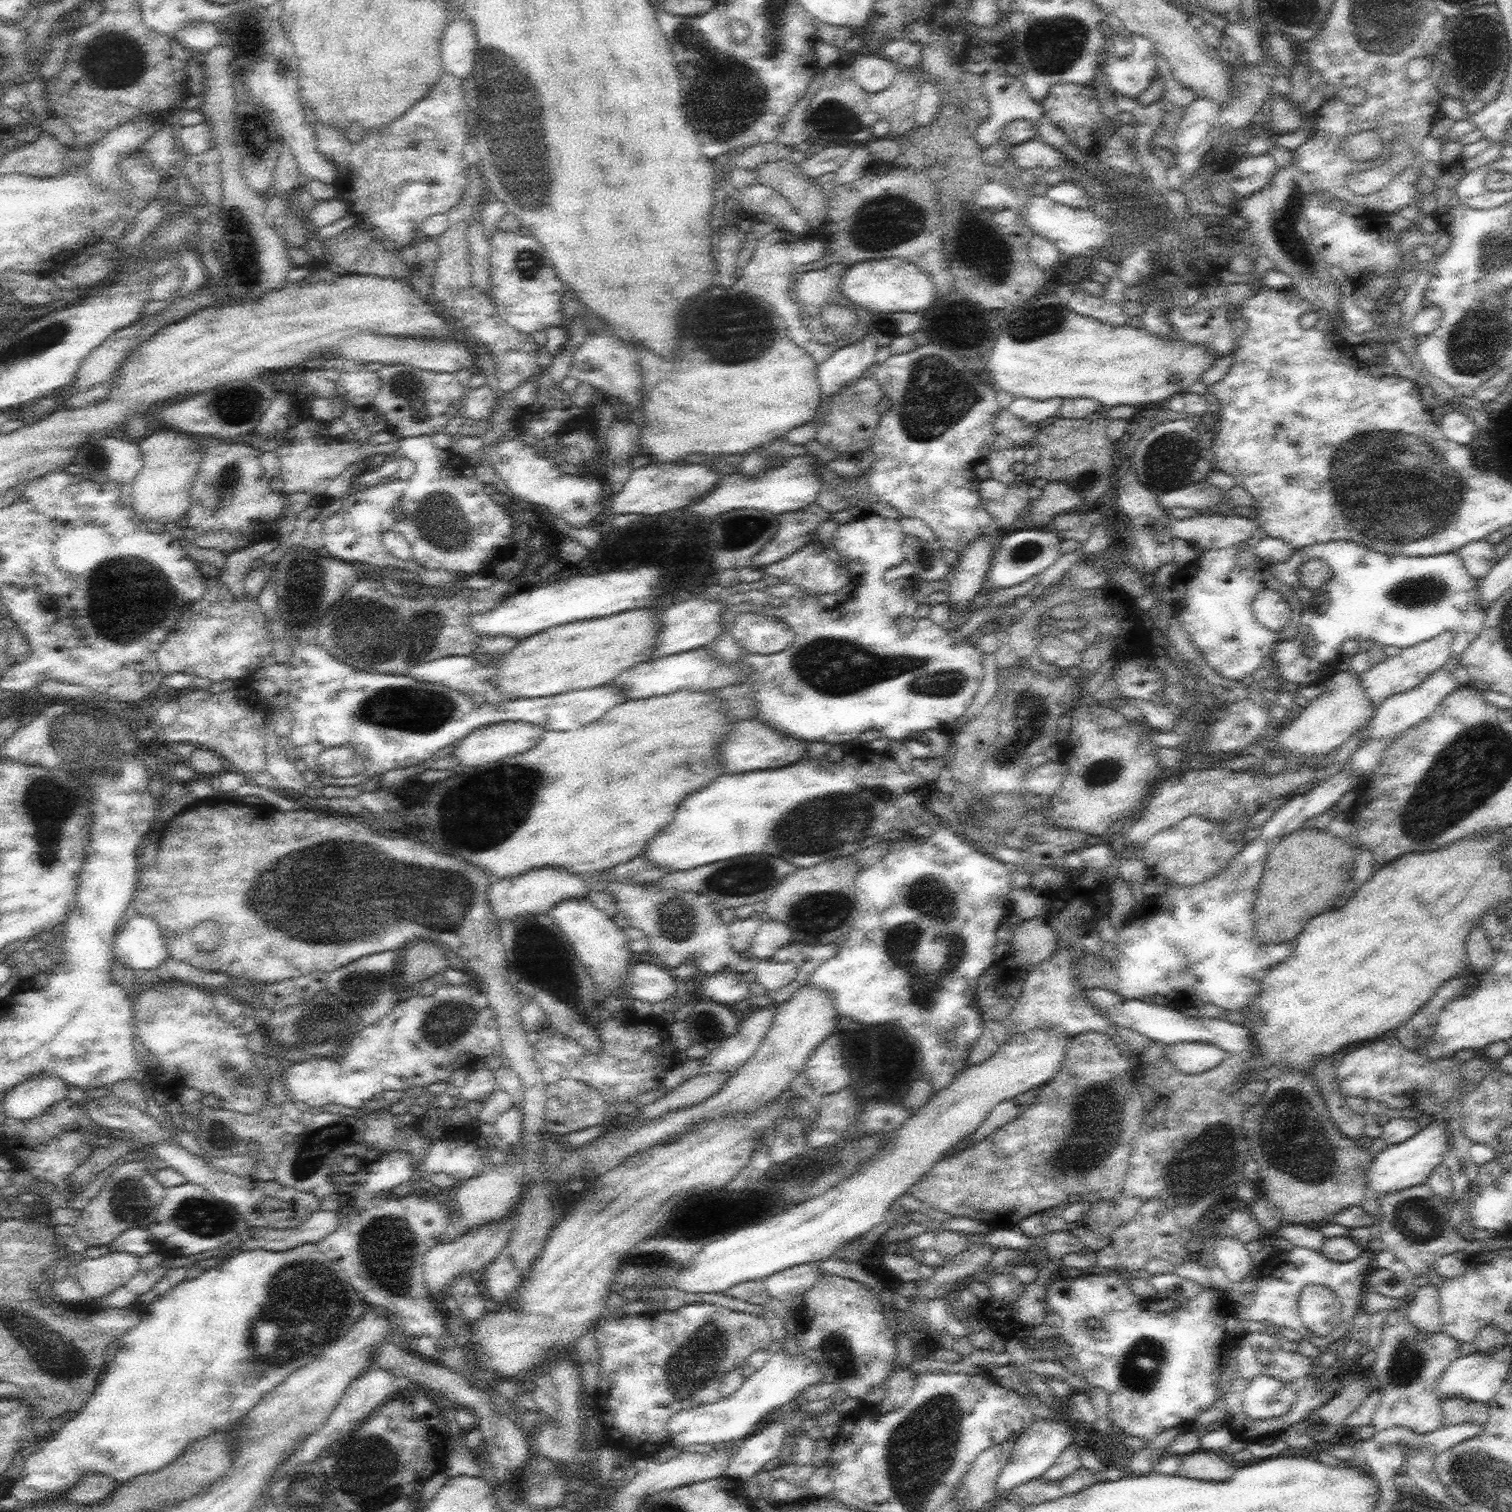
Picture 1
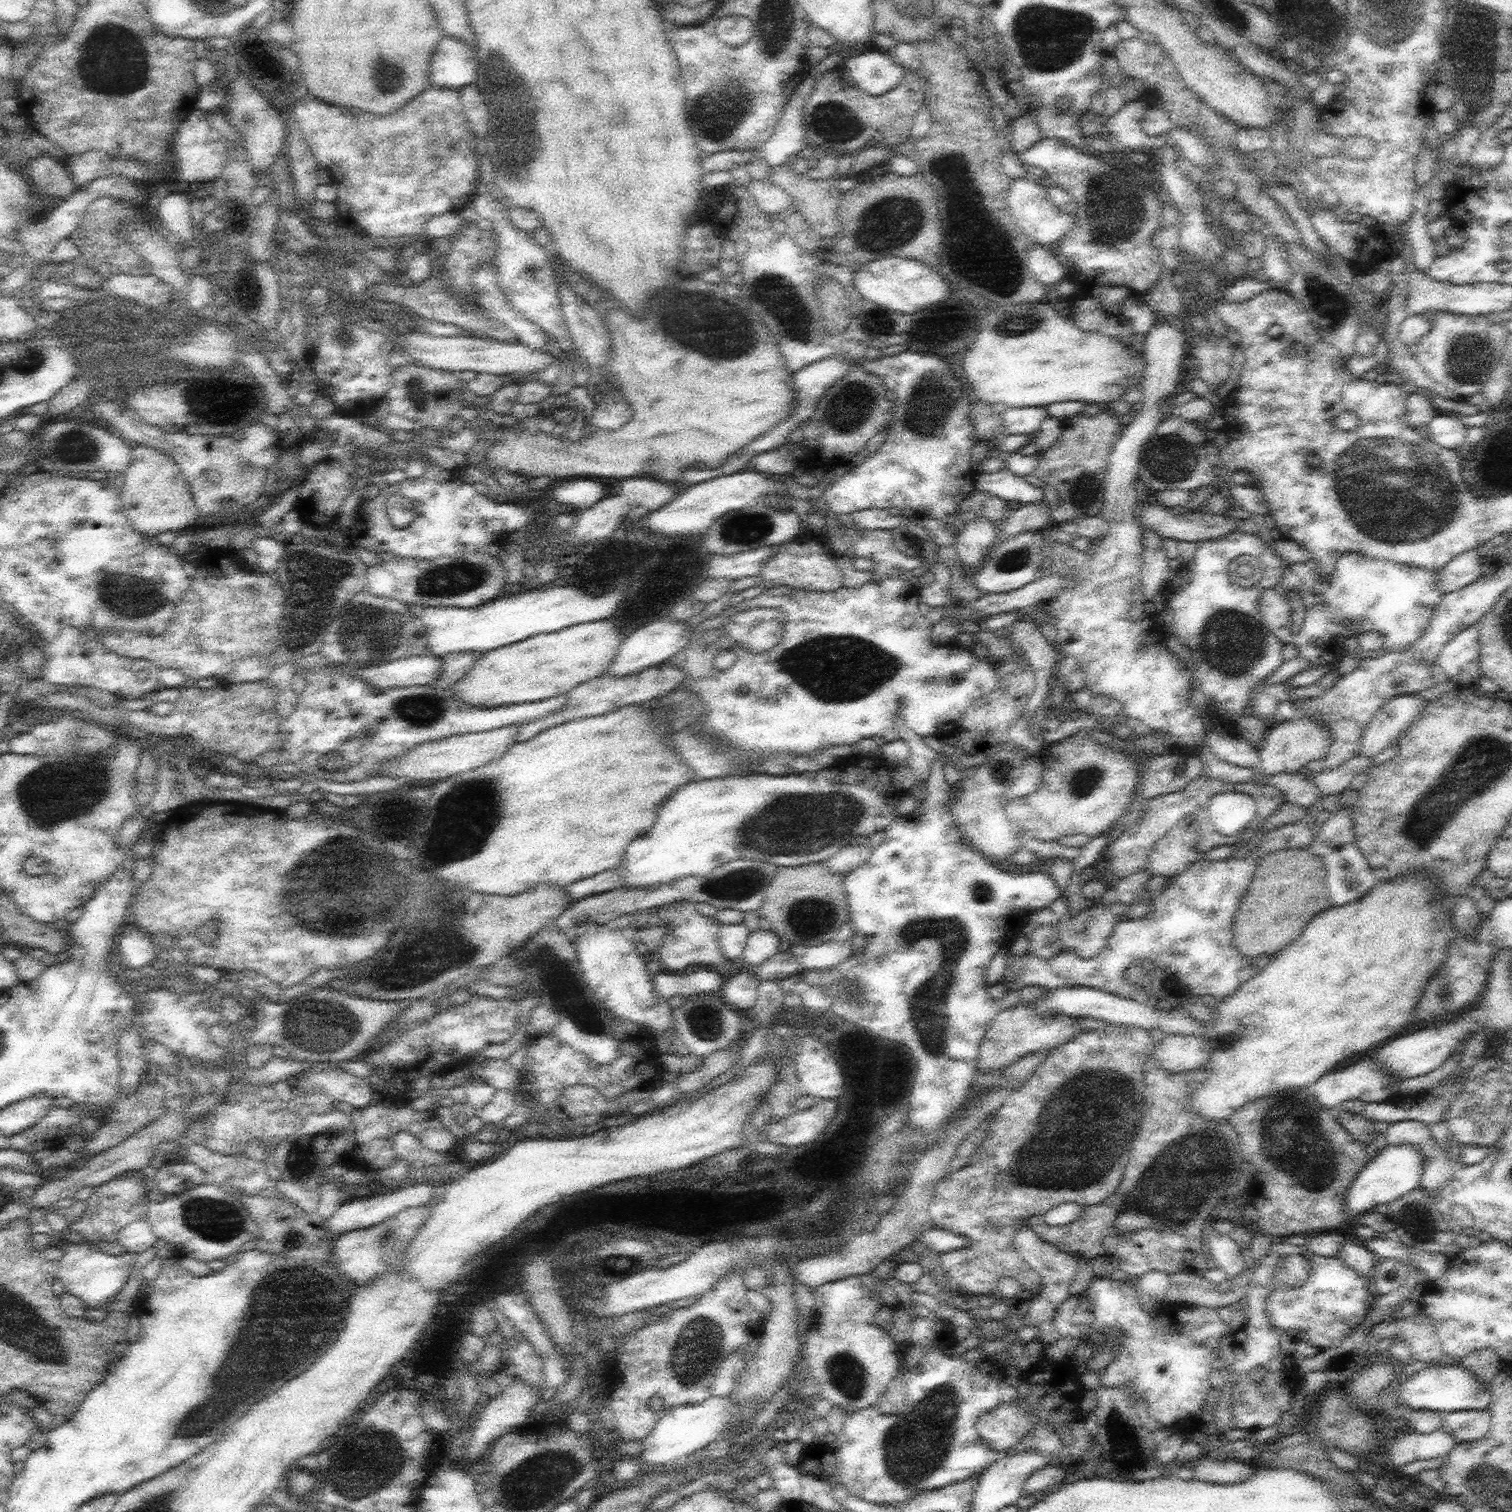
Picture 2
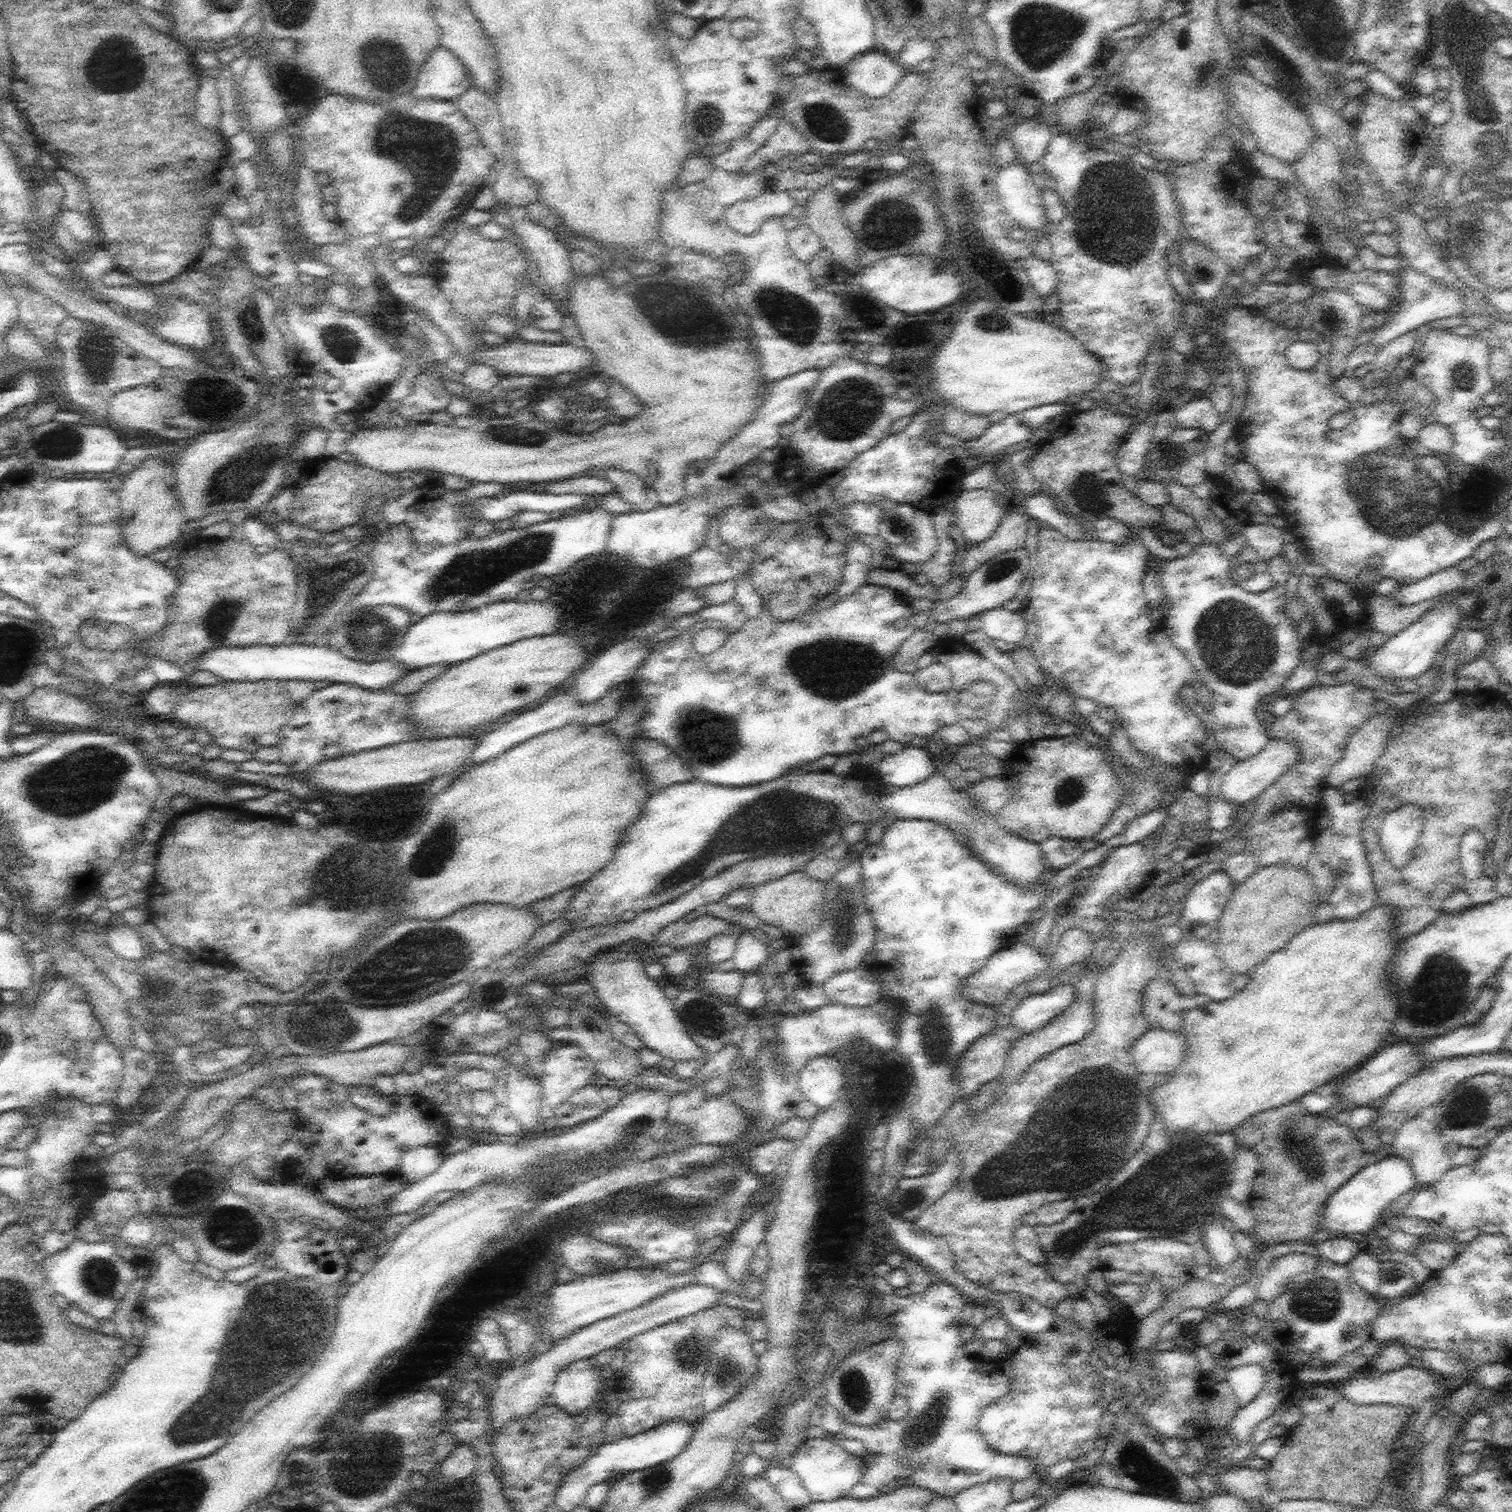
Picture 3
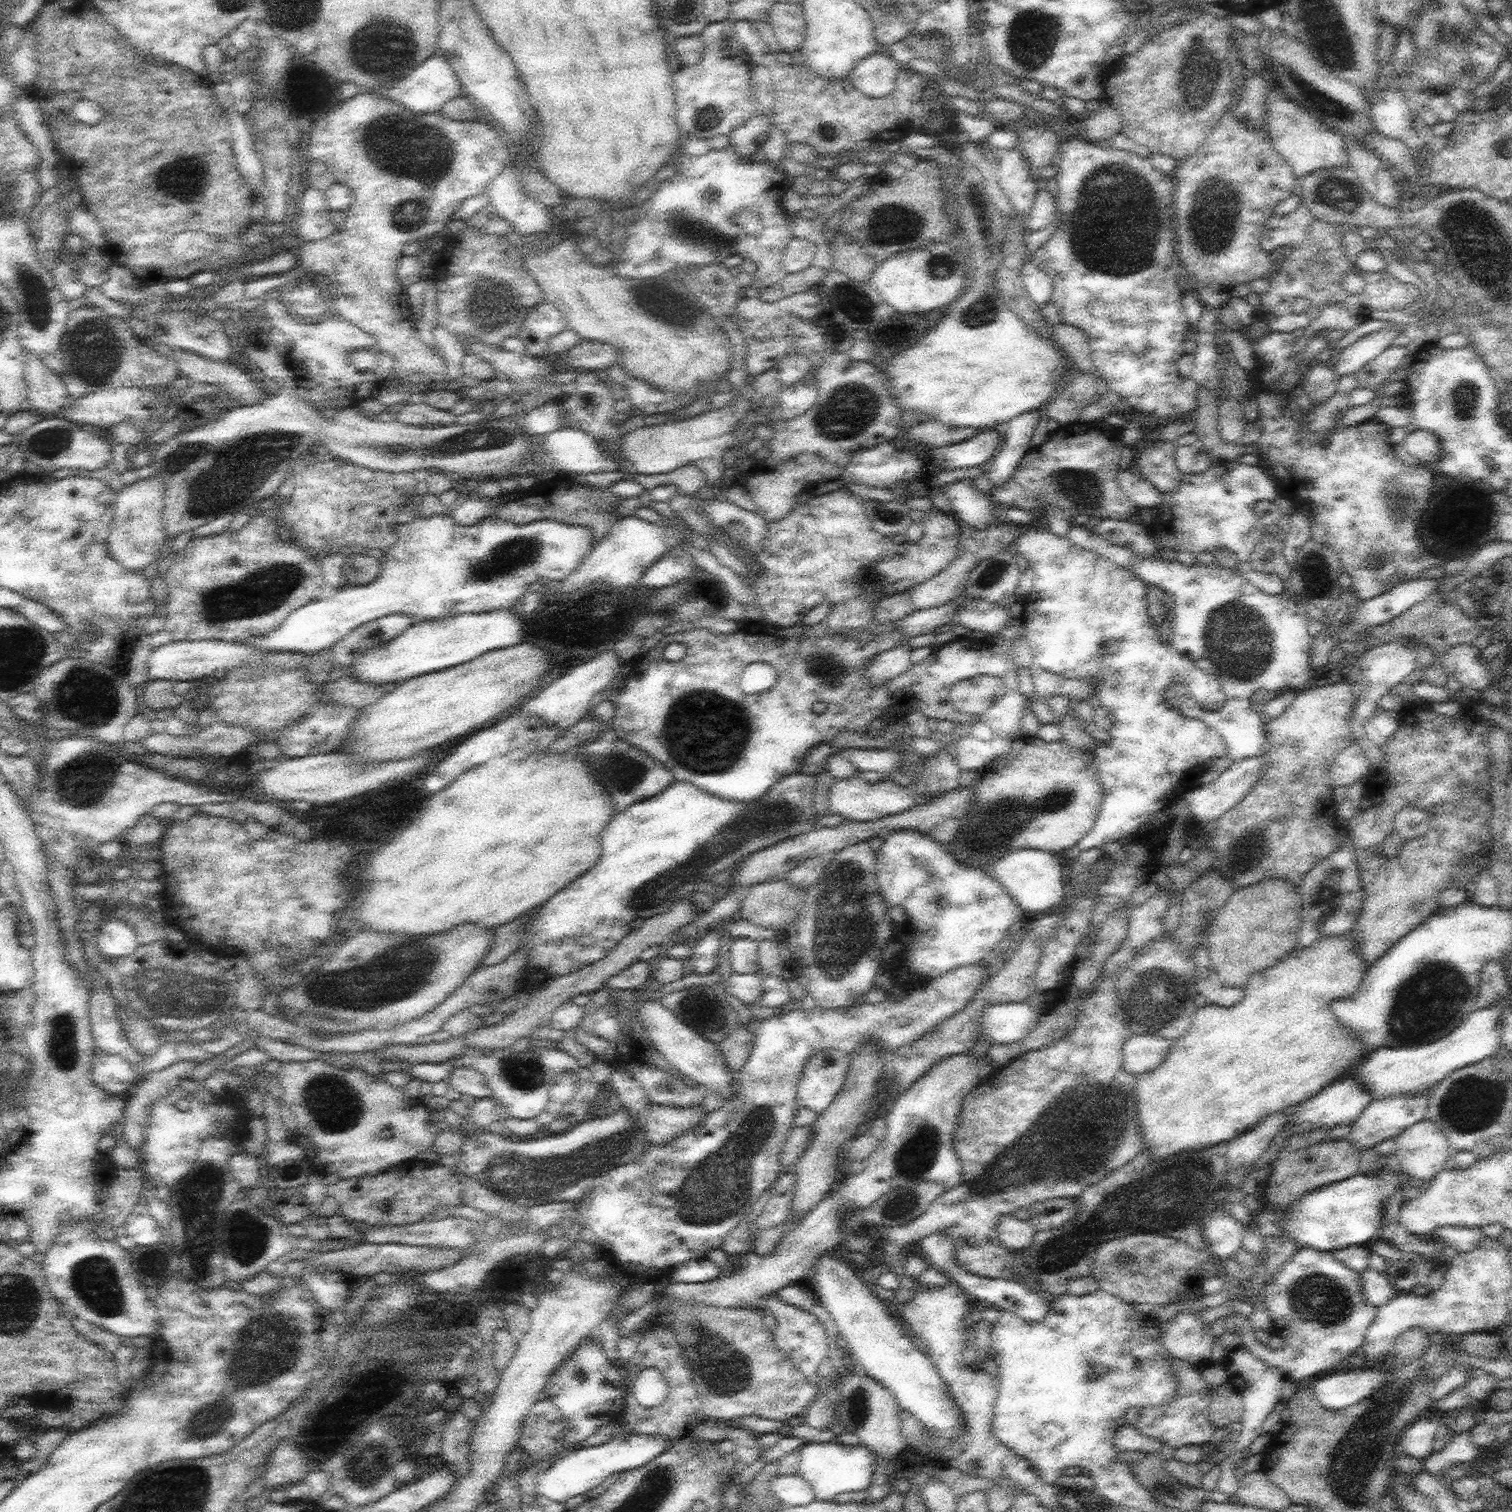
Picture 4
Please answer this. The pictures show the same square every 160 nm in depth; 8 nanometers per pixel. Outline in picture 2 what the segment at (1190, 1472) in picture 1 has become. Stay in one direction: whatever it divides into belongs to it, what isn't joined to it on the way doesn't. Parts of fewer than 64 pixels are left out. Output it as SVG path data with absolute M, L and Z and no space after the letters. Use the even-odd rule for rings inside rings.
M1210 1457L1199 1458L1196 1463L1192 1464L1193 1474L1202 1482L1222 1485L1238 1484L1251 1477L1255 1468L1244 1462L1236 1462L1236 1460L1238 1459L1220 1461Z

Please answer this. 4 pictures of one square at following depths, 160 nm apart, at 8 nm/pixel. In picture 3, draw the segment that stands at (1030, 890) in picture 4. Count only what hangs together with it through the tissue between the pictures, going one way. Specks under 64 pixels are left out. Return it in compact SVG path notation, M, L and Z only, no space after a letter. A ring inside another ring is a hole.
M940 768L932 777L915 786L906 788L883 786L878 795L877 805L883 808L885 814L895 813L898 819L930 819L949 826L959 841L969 842L977 857L1020 888L1033 889L1040 885L1042 875L1049 870L1045 865L1046 859L1042 855L1040 843L1026 840L1003 829L995 816L987 815L968 796L966 789L961 792L954 791L943 777Z

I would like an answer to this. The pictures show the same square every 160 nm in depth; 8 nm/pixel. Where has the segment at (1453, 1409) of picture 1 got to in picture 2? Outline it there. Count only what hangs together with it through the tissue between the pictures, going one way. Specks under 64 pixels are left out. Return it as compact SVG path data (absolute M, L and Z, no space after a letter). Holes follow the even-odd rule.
M1489 1409L1459 1410L1443 1415L1443 1427L1457 1438L1458 1445L1485 1437L1491 1427Z

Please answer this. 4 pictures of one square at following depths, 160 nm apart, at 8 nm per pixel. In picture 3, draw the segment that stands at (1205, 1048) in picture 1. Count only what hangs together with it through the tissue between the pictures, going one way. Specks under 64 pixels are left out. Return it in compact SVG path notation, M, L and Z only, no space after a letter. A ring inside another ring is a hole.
M1150 1029L1133 1048L1133 1057L1142 1074L1173 1074L1186 1056L1187 1040L1180 1030Z

